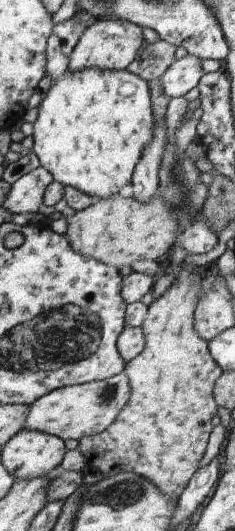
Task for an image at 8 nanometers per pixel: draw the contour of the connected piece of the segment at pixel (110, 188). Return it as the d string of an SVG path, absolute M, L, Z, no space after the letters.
M87 68L85 70L77 70L71 72L67 70L57 82L46 86L46 96L38 105L38 116L33 127L34 144L31 150L36 155L39 165L45 167L52 174L57 182L61 182L64 186L73 186L85 194L97 196L97 198L111 198L113 194L119 194L127 184L132 182L133 172L137 166L139 159L143 156L145 148L148 148L153 140L153 108L151 108L151 92L149 92L149 84L137 74L129 72L129 70L97 70L97 68Z

